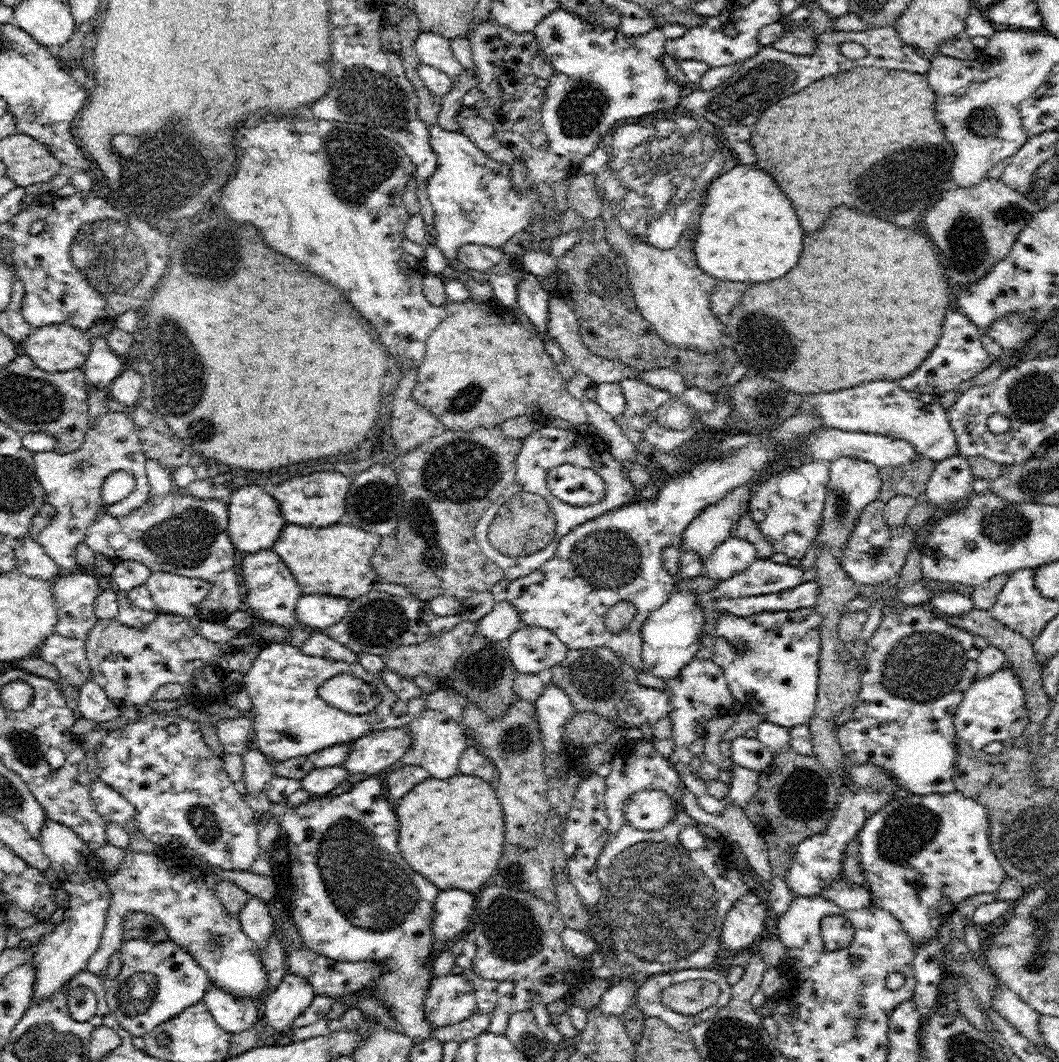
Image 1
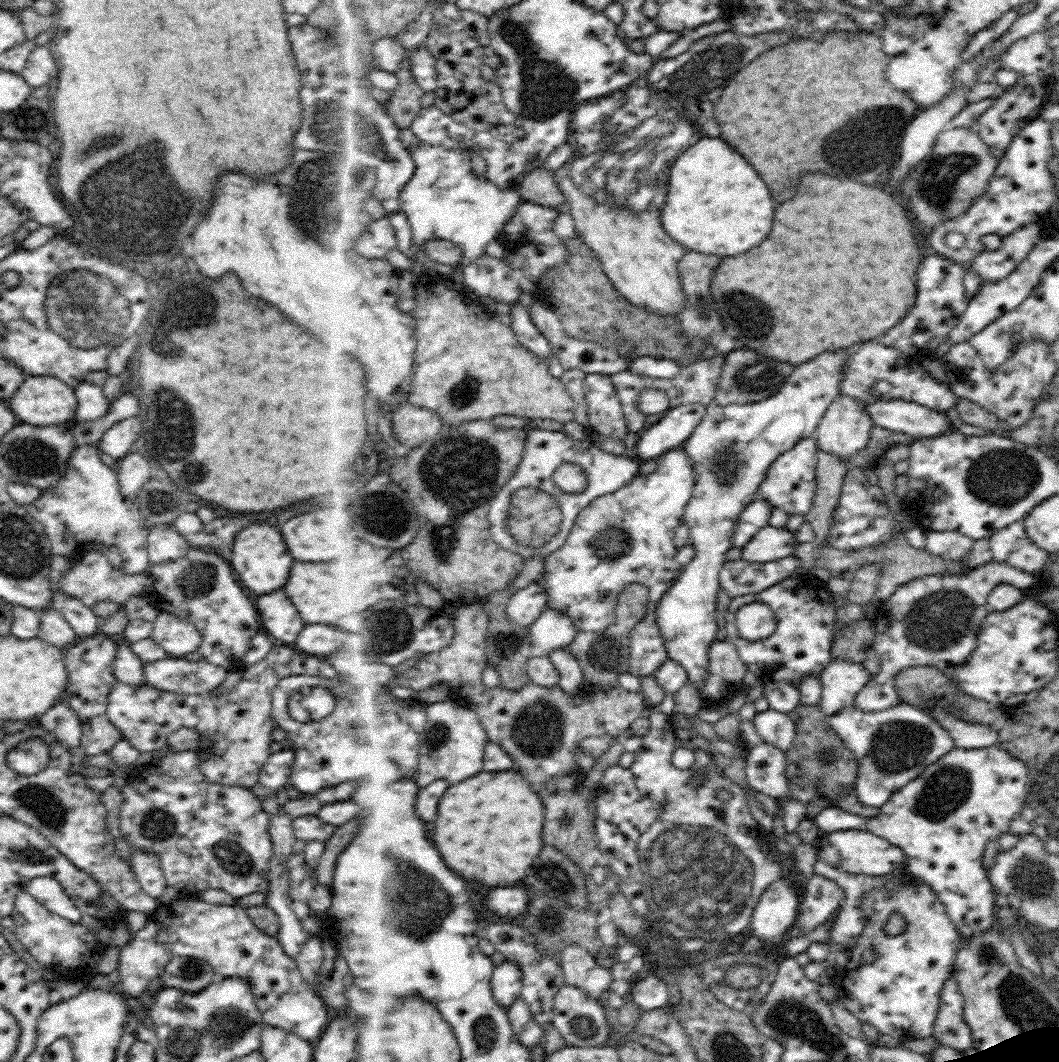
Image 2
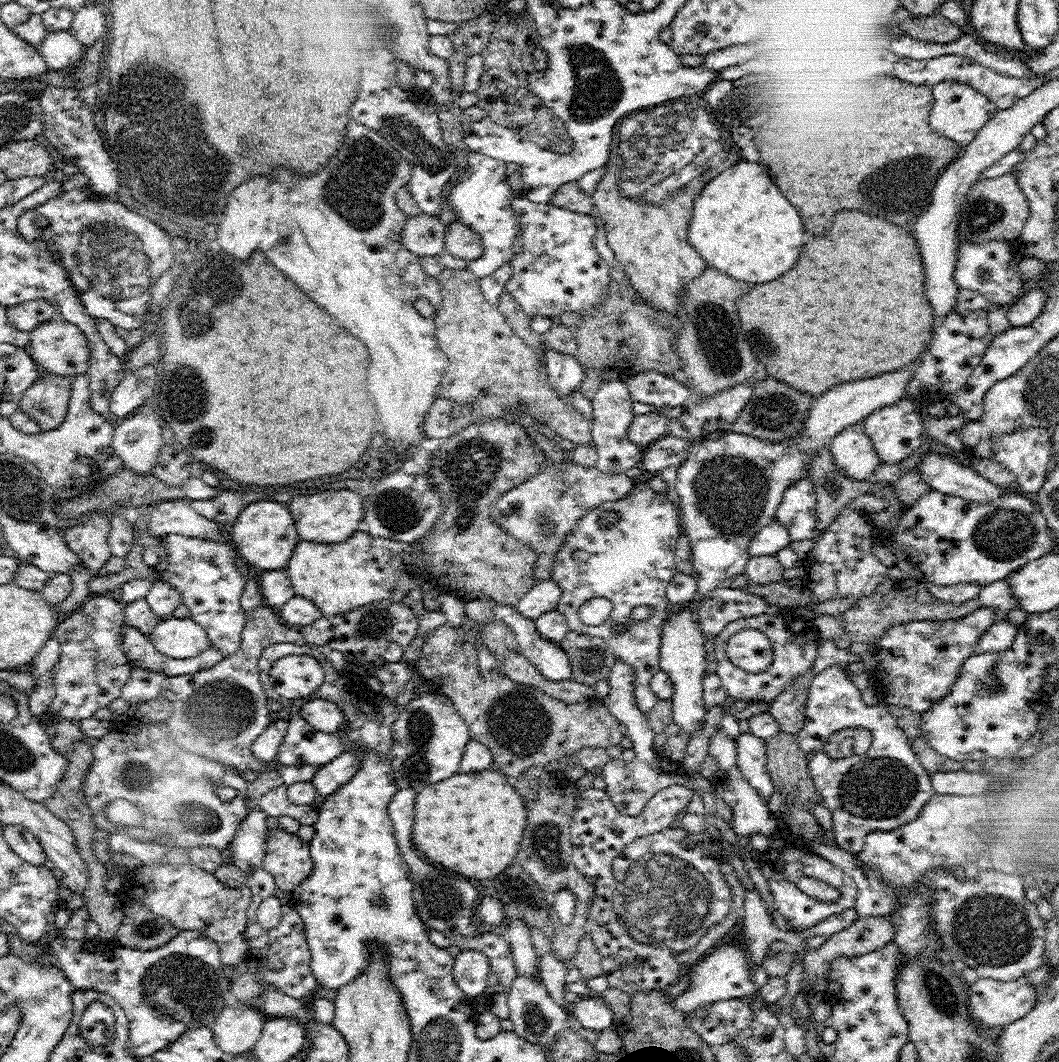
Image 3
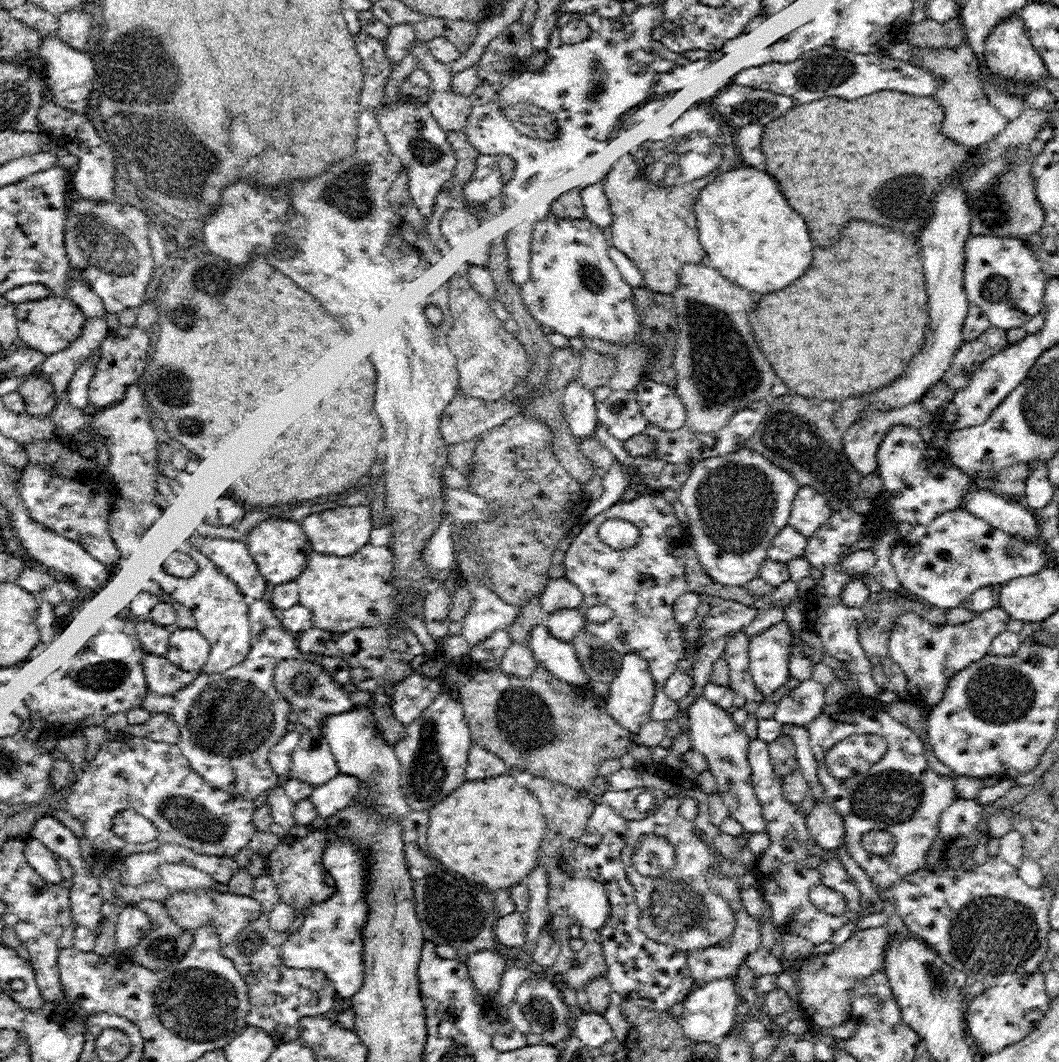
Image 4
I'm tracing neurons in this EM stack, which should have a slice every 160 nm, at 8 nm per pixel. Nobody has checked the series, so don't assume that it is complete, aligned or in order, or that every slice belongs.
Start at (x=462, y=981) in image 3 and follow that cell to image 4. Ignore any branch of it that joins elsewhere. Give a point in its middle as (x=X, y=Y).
(x=487, y=968)

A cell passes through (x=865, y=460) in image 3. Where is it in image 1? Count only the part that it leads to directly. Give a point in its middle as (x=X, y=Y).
(x=853, y=483)

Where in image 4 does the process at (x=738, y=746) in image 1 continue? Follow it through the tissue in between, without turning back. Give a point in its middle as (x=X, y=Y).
(x=795, y=864)

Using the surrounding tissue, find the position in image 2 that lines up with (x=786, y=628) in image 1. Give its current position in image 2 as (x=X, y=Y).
(x=794, y=596)

